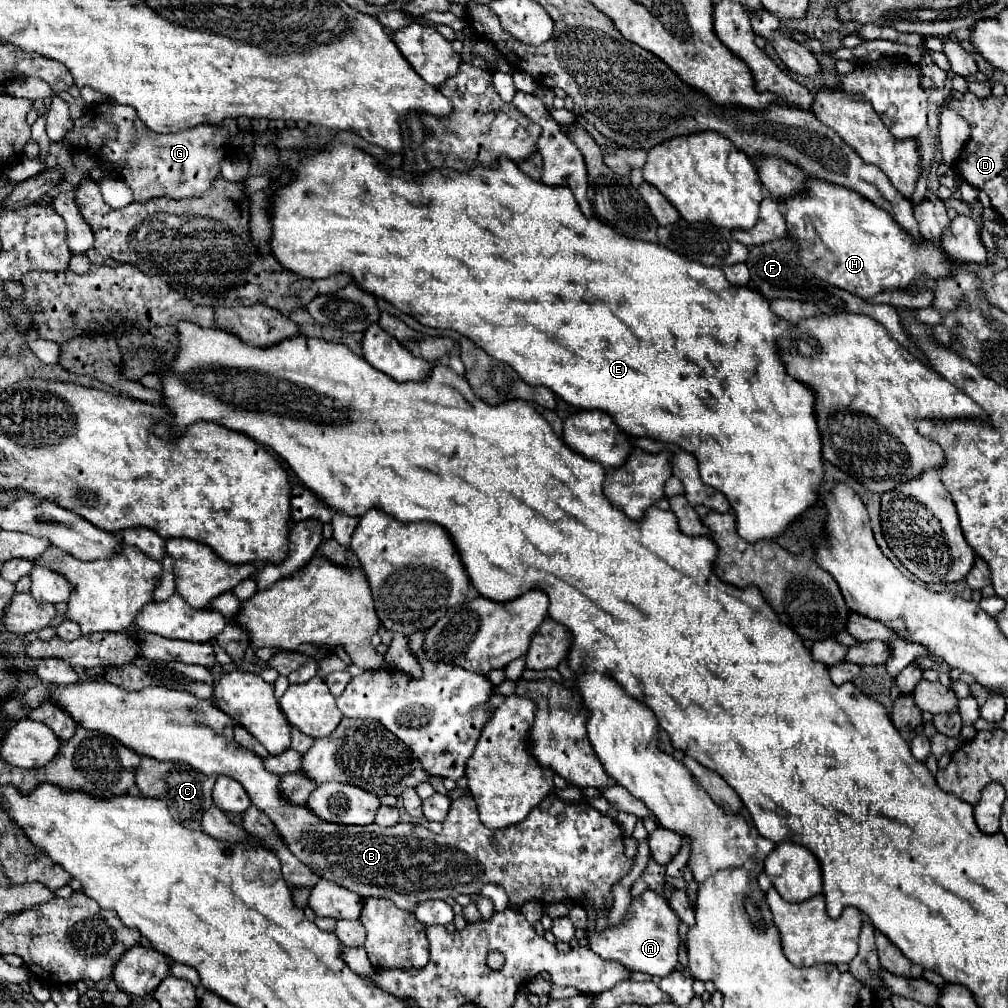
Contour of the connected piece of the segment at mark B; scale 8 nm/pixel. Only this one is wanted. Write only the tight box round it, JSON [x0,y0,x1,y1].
[50,683,636,917]

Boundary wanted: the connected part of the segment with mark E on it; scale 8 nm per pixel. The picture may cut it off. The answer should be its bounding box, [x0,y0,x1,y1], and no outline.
[272,143,824,543]

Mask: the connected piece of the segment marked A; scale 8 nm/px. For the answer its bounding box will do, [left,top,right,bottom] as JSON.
[588,889,680,977]

